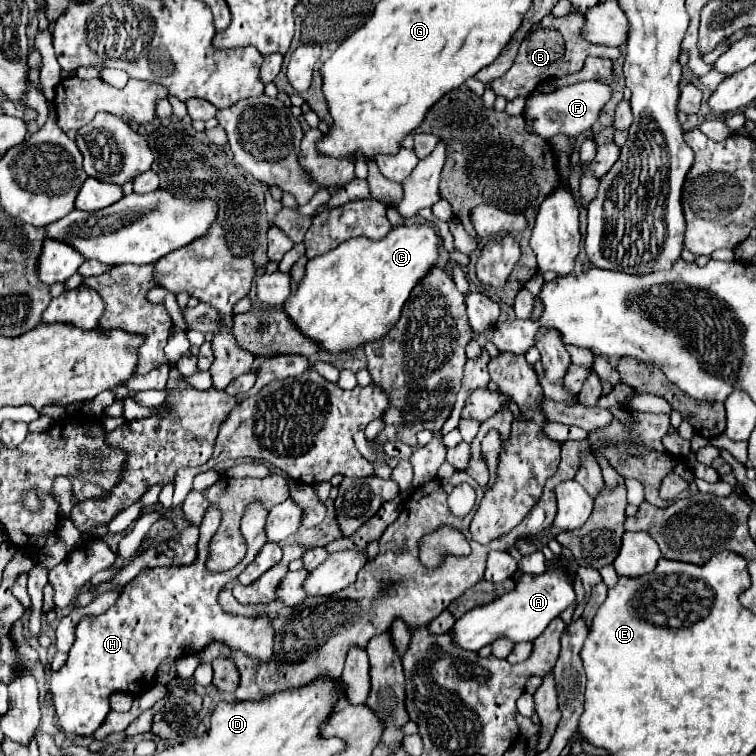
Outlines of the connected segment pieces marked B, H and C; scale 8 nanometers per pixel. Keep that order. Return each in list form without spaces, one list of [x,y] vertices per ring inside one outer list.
[[[546,16],[538,26],[540,28],[534,28],[534,32],[530,32],[530,36],[522,42],[514,66],[502,78],[496,78],[492,82],[494,92],[504,96],[506,100],[512,100],[516,96],[524,96],[524,98],[530,96],[532,90],[540,82],[552,76],[566,76],[566,74],[578,72],[584,66],[584,60],[588,56],[600,56],[600,58],[610,58],[610,60],[618,60],[622,56],[620,48],[598,46],[582,38],[584,16],[562,16],[562,18]]]
[[[248,506],[240,526],[242,538],[246,540],[244,560],[228,572],[210,574],[204,562],[208,556],[208,542],[218,530],[218,510],[210,508],[200,524],[198,556],[192,564],[142,570],[124,586],[114,606],[96,618],[84,618],[76,626],[76,640],[70,648],[68,662],[60,670],[50,670],[50,692],[61,731],[76,736],[93,735],[110,712],[110,694],[142,694],[154,684],[156,668],[168,656],[182,658],[196,654],[216,640],[230,646],[230,650],[248,654],[254,660],[268,662],[274,656],[276,630],[266,614],[258,618],[234,616],[224,612],[218,602],[218,592],[236,580],[244,566],[248,566],[268,542],[266,516],[268,510],[264,506]]]
[[[398,224],[376,242],[352,238],[352,242],[344,242],[330,254],[312,258],[306,264],[306,274],[296,294],[284,302],[284,310],[302,334],[316,340],[322,348],[352,352],[388,334],[414,286],[436,266],[438,250],[440,234],[436,234],[432,224]]]

